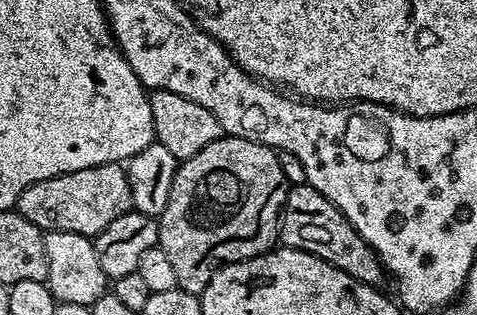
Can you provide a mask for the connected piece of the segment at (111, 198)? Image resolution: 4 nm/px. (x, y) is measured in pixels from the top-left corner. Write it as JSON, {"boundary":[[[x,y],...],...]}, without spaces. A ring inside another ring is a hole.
{"boundary":[[[101,164],[56,178],[44,178],[44,182],[28,186],[16,205],[18,215],[28,218],[28,222],[41,228],[43,233],[75,232],[91,238],[100,235],[131,208],[130,179],[122,164]]]}

